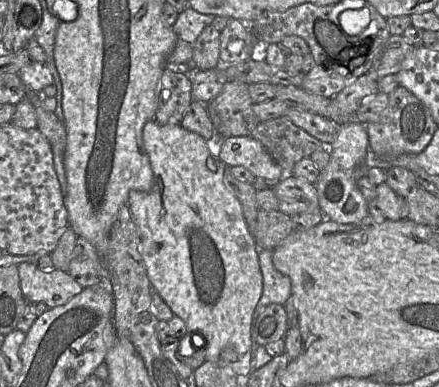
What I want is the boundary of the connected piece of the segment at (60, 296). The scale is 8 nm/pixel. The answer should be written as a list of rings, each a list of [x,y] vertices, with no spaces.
[[[29,262],[18,265],[20,285],[28,303],[43,302],[49,308],[66,304],[83,287],[69,274],[53,268],[44,272]]]

